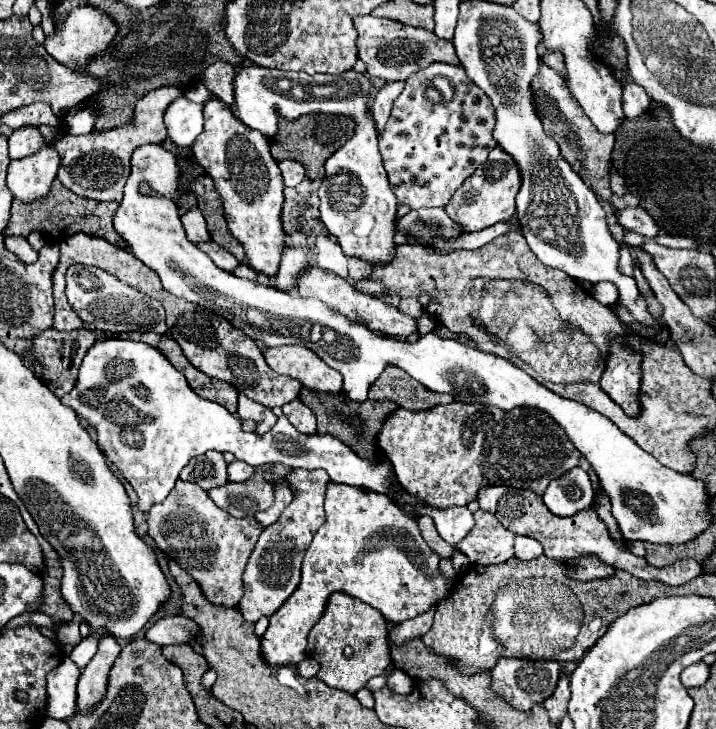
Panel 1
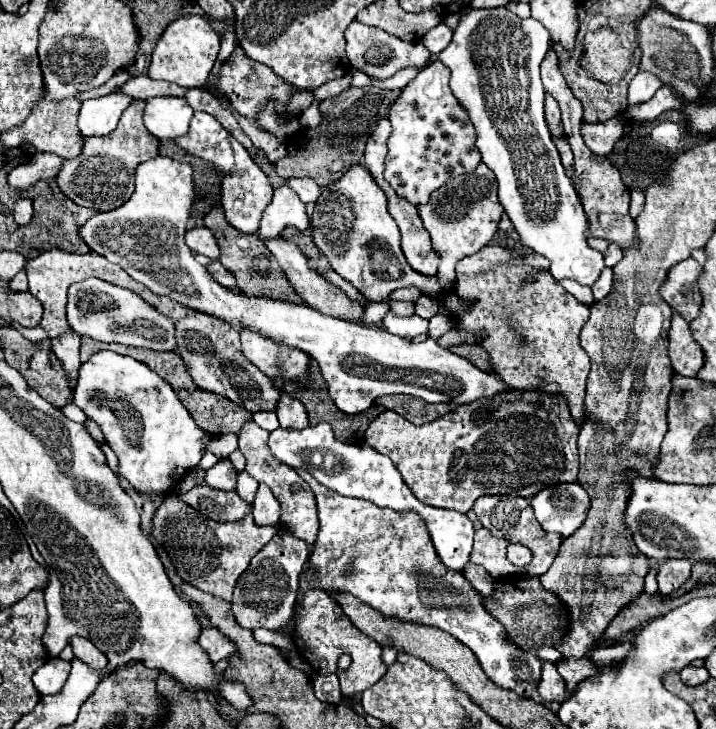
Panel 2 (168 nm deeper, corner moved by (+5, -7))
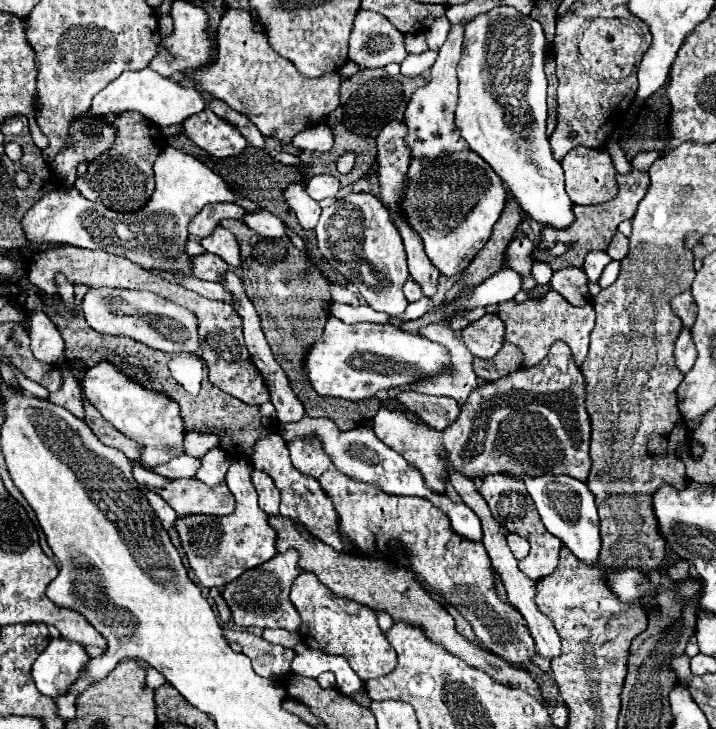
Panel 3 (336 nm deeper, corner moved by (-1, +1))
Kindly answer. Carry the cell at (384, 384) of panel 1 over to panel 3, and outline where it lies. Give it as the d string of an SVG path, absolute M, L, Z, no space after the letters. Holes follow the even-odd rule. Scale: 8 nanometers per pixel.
M408 389L400 391L394 399L408 407L408 411L412 411L422 423L434 429L446 429L460 413L460 405L452 397L434 397Z

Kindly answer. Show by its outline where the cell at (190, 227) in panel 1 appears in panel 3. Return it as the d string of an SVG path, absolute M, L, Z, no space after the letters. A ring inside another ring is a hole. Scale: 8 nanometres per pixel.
M216 227L216 231L212 231L212 235L200 239L202 247L208 253L214 253L218 257L222 257L230 267L240 267L240 251L238 251L238 243L234 239L234 235L230 231L226 231L224 227Z

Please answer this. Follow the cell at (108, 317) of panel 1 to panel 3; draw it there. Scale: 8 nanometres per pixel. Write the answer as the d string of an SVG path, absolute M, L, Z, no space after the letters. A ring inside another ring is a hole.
M114 287L88 289L88 293L82 299L82 311L88 325L94 331L100 331L104 335L124 335L152 349L160 349L168 353L200 351L196 317L188 309L150 291L128 291L128 289L114 289Z

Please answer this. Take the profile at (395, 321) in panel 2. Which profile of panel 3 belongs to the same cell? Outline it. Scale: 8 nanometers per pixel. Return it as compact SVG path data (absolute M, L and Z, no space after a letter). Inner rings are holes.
M352 193L338 203L322 209L316 225L318 249L350 283L354 283L366 303L388 315L400 315L406 311L408 301L402 287L408 279L408 265L404 255L404 241L390 219L388 209L372 193Z

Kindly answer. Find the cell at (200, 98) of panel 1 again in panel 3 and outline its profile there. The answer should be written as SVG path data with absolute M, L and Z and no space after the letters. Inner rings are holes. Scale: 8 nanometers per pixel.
M316 175L308 181L308 195L316 201L324 197L336 197L338 189L340 189L340 183L332 175Z

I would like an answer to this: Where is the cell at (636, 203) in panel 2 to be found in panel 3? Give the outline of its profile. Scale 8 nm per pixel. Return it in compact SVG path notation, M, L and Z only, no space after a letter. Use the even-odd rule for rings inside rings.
M646 151L646 153L638 153L634 159L632 159L632 165L638 169L638 171L648 171L650 169L650 165L658 159L658 157L662 157L662 153L656 153L656 151Z

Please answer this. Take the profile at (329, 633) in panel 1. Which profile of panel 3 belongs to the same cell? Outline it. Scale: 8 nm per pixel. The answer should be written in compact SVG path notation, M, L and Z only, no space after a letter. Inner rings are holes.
M302 573L290 591L290 601L298 609L302 617L302 625L298 629L302 641L314 649L322 649L324 653L342 655L356 671L362 681L376 679L388 675L396 667L396 651L392 651L386 635L380 631L376 613L368 607L362 607L356 601L336 597L328 587L324 587L316 575Z

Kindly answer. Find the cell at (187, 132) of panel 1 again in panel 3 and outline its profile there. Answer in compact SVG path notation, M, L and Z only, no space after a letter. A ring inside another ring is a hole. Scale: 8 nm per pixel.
M152 69L142 71L124 71L118 79L108 83L94 99L92 99L92 111L98 117L106 117L112 113L124 113L124 111L138 111L158 127L172 127L180 125L190 115L202 111L206 107L206 99L188 87L178 85L174 79L162 77L154 73Z

